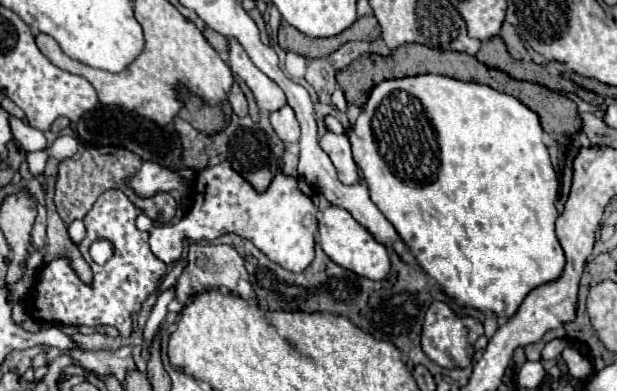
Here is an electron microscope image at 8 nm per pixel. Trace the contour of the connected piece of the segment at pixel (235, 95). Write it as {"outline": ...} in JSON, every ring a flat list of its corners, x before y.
{"outline":[[234,82,232,90,230,90,230,102,232,102,232,108,238,116,246,116,248,114,248,102,246,102,246,96,244,92,240,90,238,82]]}

